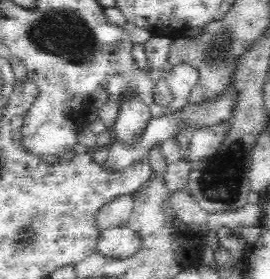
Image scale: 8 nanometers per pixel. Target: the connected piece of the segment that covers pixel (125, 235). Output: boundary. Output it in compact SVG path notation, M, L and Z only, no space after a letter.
M127 224L106 228L100 232L96 255L108 260L129 258L140 249L141 244L143 244L141 236Z

